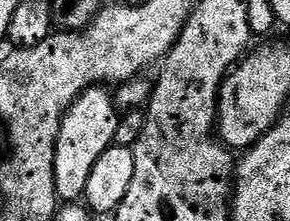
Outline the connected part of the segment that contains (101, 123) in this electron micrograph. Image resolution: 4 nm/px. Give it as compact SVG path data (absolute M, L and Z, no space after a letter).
M106 87L86 88L73 102L73 106L63 113L61 130L55 143L55 193L60 201L79 202L83 200L85 185L97 158L105 154L107 148L115 144L120 113L115 107L115 97Z

